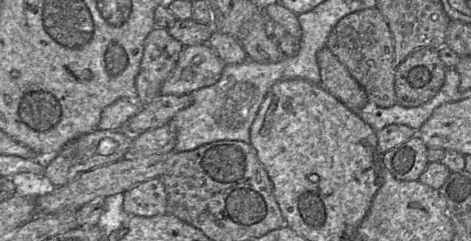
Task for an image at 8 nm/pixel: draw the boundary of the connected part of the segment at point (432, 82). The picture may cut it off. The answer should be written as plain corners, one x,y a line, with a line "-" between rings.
415,50
395,68
396,104
416,107
432,99
444,84
446,69
438,50

